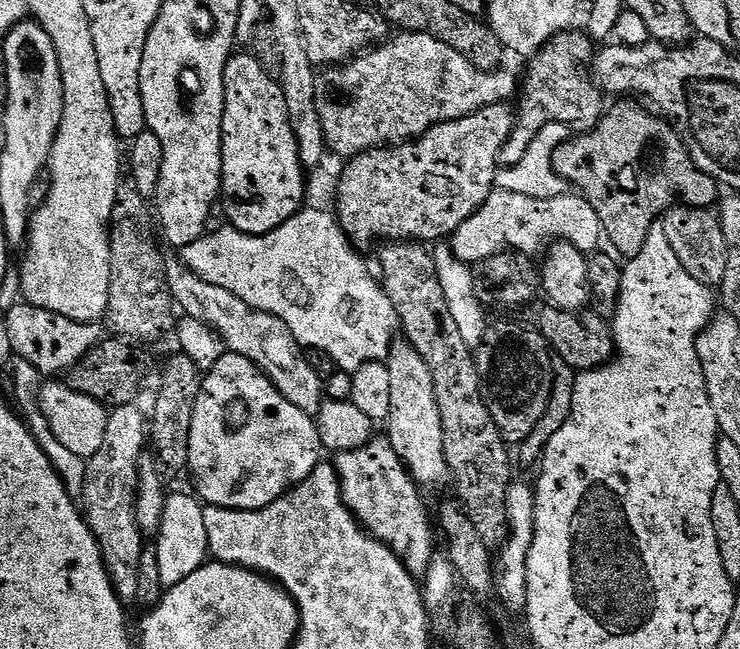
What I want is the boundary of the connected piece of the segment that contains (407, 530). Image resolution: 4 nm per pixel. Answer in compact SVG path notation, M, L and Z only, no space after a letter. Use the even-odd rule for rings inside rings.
M373 438L368 444L352 452L342 452L335 457L334 467L340 479L340 489L344 495L344 504L352 511L360 527L369 532L376 540L386 545L413 576L420 578L429 571L432 564L432 551L436 548L436 540L432 537L434 520L428 517L428 508L420 497L421 485L408 475L408 469L400 460L400 456L386 438Z

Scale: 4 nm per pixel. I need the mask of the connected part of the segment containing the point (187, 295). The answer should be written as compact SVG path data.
M165 259L165 278L169 294L172 295L175 307L190 320L202 322L211 328L224 342L229 352L238 354L250 362L271 380L272 385L283 394L298 410L316 414L326 399L325 385L322 376L312 369L307 360L305 349L295 340L294 334L278 318L257 312L249 304L241 302L234 294L222 292L210 286L200 276L195 276L183 259Z

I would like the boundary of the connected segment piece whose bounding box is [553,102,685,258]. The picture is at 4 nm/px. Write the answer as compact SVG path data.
M636 102L613 104L593 129L560 143L554 150L553 170L594 206L607 243L609 240L621 257L631 258L640 253L648 232L668 211L668 176L664 174L672 164L670 158L685 146L681 137L647 107Z

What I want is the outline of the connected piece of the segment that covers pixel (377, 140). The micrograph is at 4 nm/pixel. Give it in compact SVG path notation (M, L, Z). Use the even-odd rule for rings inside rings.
M401 31L396 35L400 36L393 35L339 66L325 67L317 75L316 104L325 142L343 158L419 140L440 123L466 118L484 107L511 101L516 92L516 76L512 72L482 70L430 34Z

